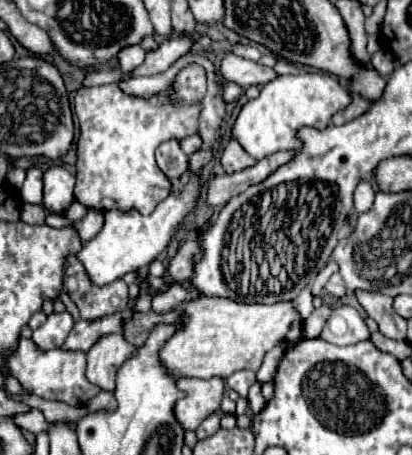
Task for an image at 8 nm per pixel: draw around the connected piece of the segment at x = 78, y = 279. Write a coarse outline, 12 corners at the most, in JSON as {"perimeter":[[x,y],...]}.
{"perimeter":[[70,257],[64,291],[82,319],[124,311],[128,285],[116,279],[98,287]]}

